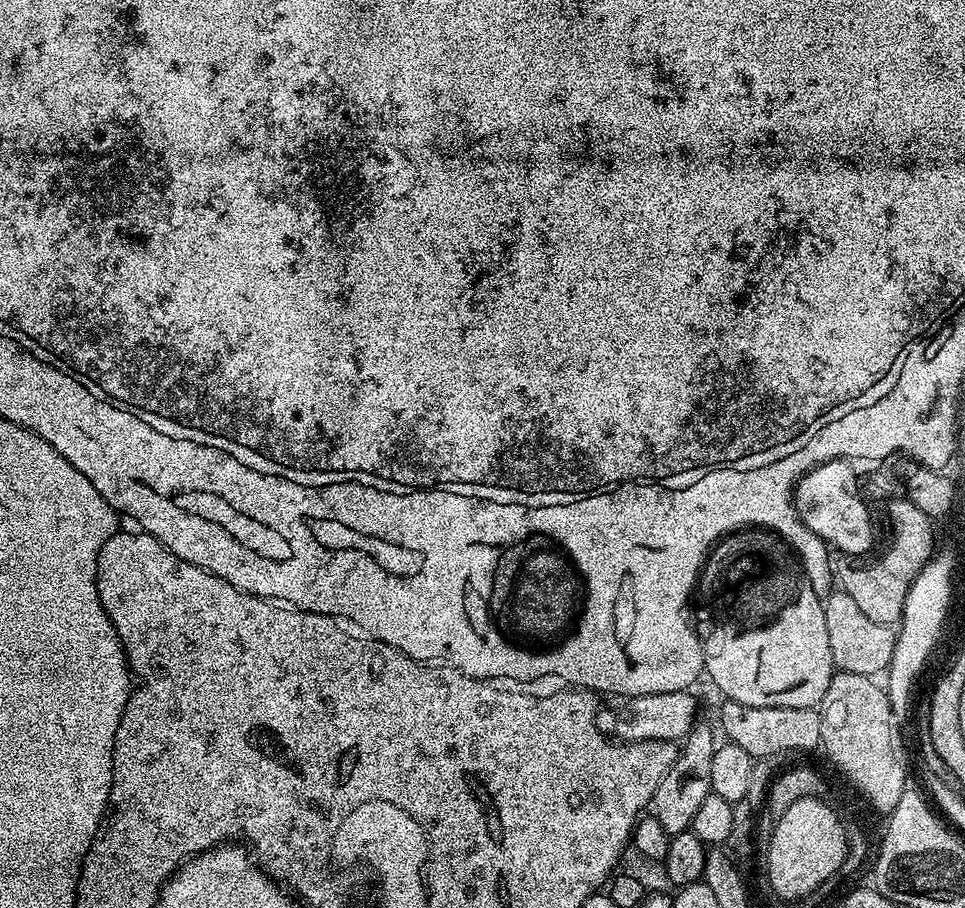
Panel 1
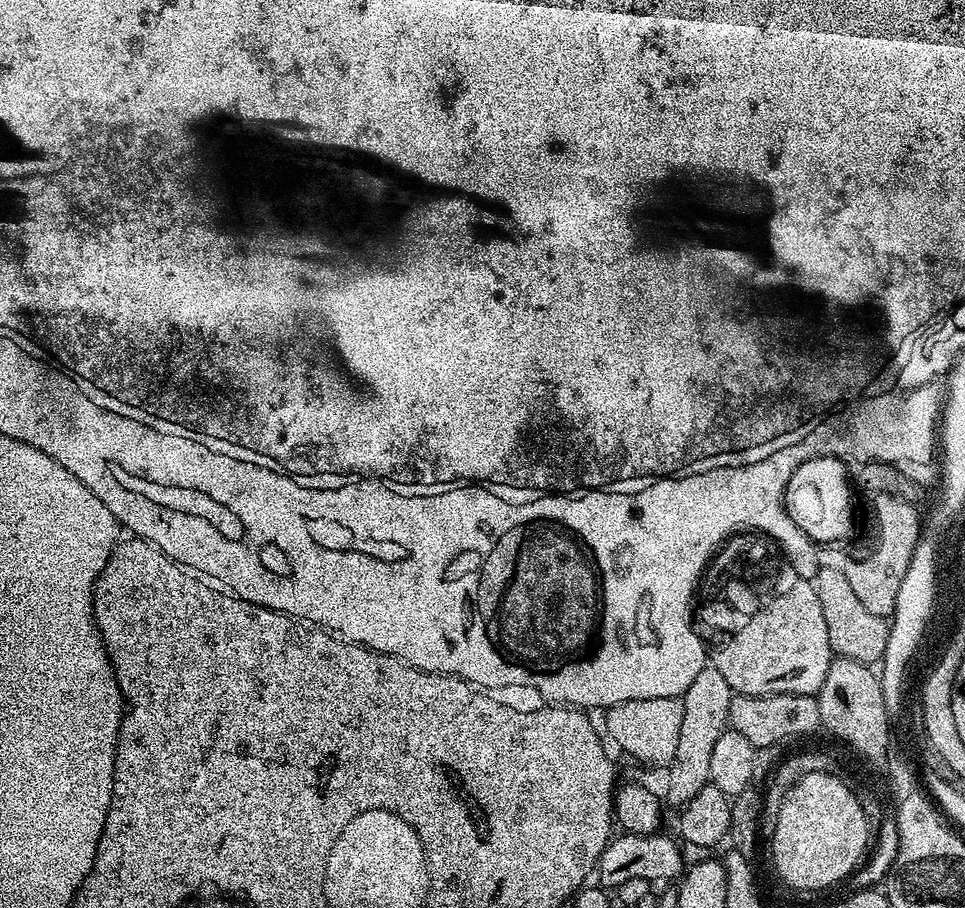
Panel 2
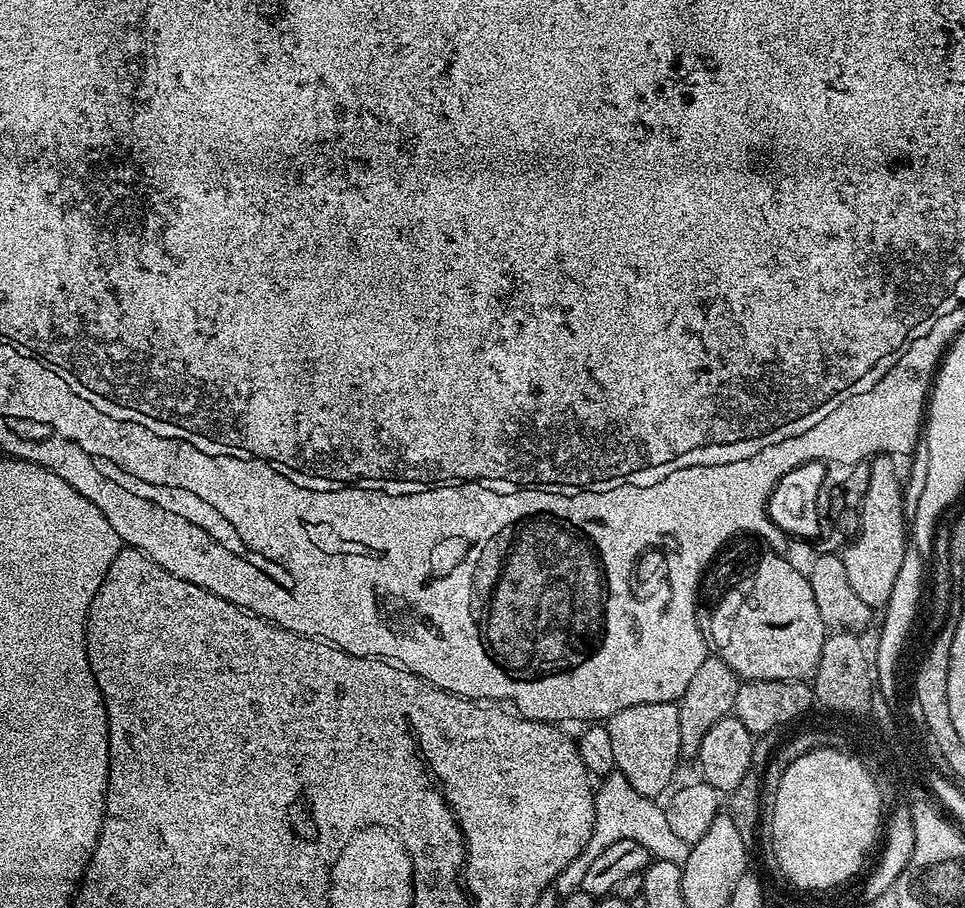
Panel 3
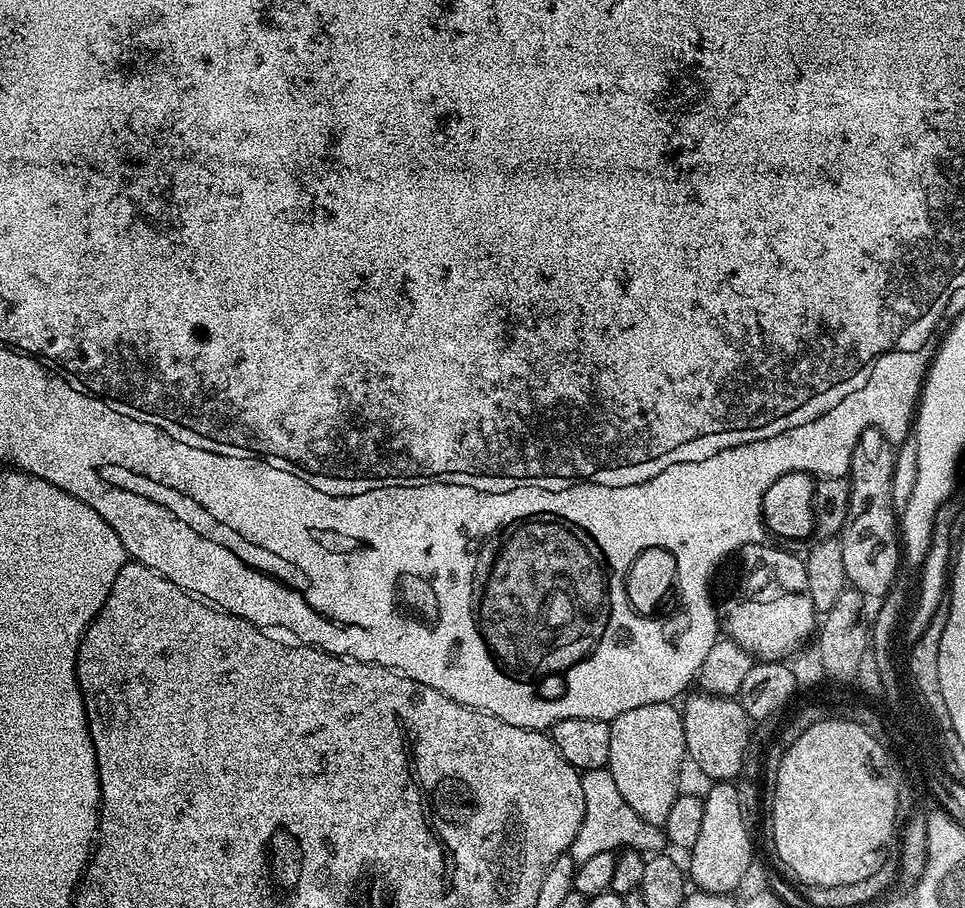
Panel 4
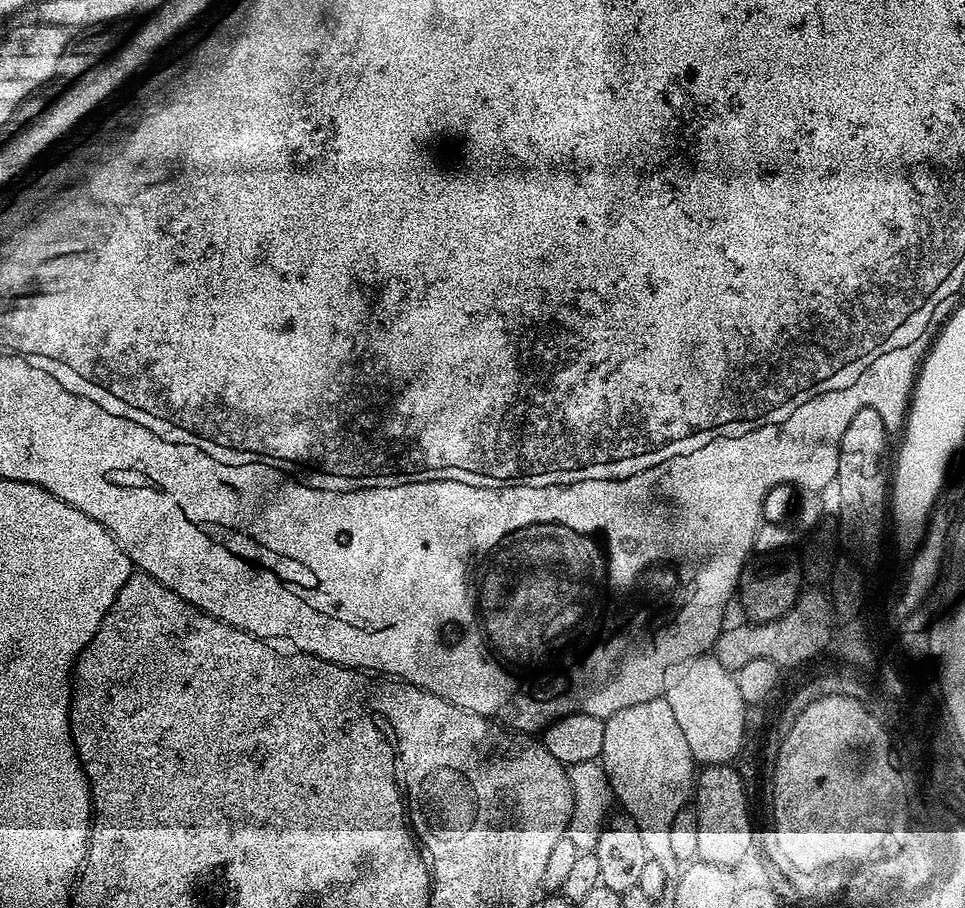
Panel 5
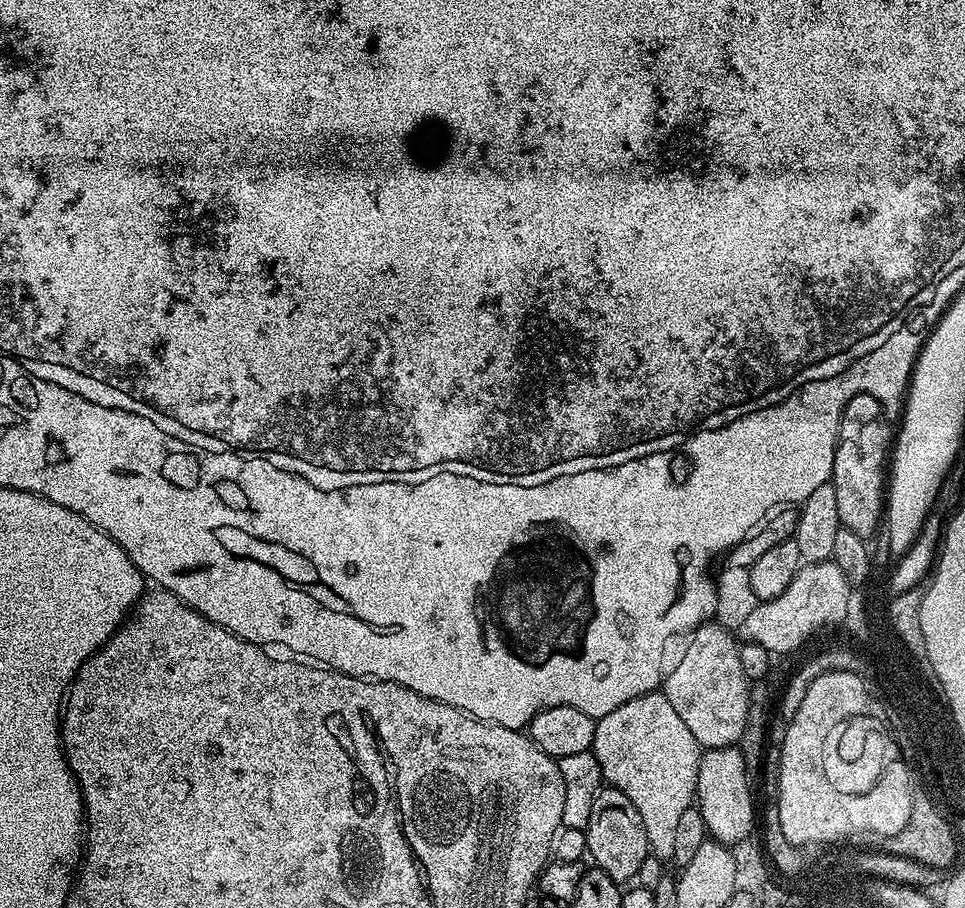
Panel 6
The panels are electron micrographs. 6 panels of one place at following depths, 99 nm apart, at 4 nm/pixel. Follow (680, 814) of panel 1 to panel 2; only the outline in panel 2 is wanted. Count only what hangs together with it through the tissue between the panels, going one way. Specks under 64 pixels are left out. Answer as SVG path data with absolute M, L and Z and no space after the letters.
M705 666L702 674L690 682L682 697L682 727L678 733L678 746L674 750L674 758L667 765L668 772L668 800L675 806L682 806L702 790L702 786L710 783L710 753L714 751L714 742L722 738L722 734L729 731L728 711L734 693L732 687L718 674L718 670Z

